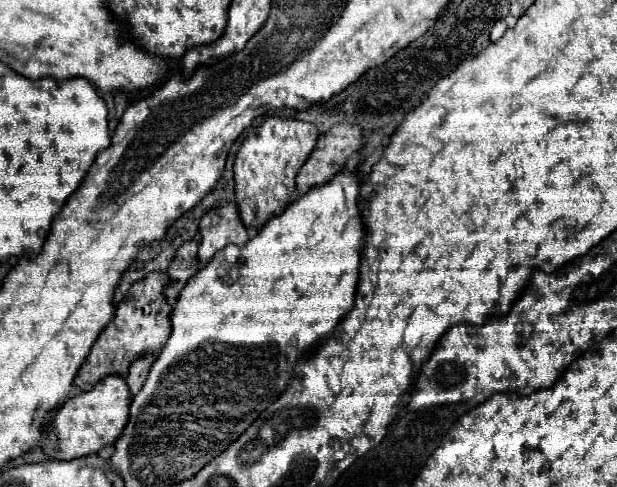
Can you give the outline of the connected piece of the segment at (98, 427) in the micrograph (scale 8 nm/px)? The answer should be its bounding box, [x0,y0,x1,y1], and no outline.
[43,375,131,461]

